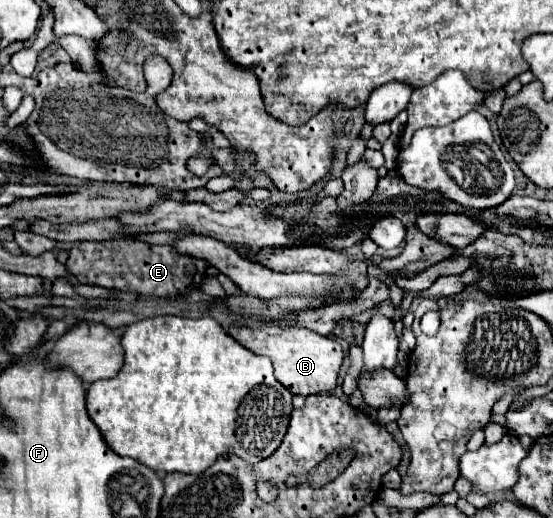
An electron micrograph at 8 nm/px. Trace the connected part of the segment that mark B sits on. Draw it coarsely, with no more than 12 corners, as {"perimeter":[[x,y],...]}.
{"perimeter":[[230,328],[292,394],[336,388],[338,340],[308,328]]}

